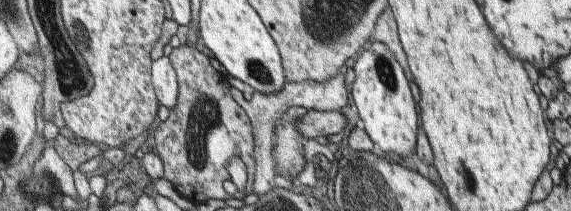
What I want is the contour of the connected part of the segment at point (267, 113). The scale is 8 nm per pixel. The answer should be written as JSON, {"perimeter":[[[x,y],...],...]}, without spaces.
{"perimeter":[[[339,72],[323,83],[309,80],[296,81],[295,83],[288,81],[281,90],[268,93],[268,95],[254,91],[252,98],[248,101],[243,97],[243,93],[239,89],[232,87],[231,91],[234,98],[244,107],[254,125],[255,181],[251,181],[250,191],[254,191],[257,195],[267,193],[275,187],[275,183],[273,182],[273,175],[275,175],[274,161],[271,159],[271,151],[273,151],[271,139],[274,137],[276,119],[280,119],[282,113],[293,107],[293,105],[304,107],[307,110],[337,111],[347,103],[347,89],[345,89],[342,72]]]}

